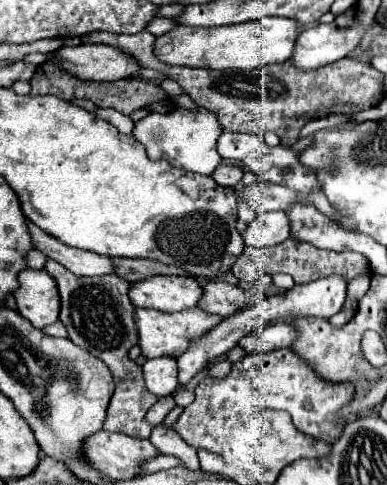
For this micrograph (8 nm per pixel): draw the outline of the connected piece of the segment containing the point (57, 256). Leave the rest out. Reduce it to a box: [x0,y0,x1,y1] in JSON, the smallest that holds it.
[28,223,114,277]

